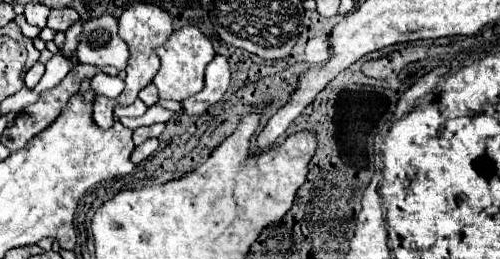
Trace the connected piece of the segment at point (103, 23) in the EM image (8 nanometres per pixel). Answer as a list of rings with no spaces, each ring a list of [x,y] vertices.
[[[100,16],[84,22],[82,40],[76,48],[78,60],[92,66],[114,66],[118,70],[126,68],[130,50],[118,36],[118,22],[112,16]]]

